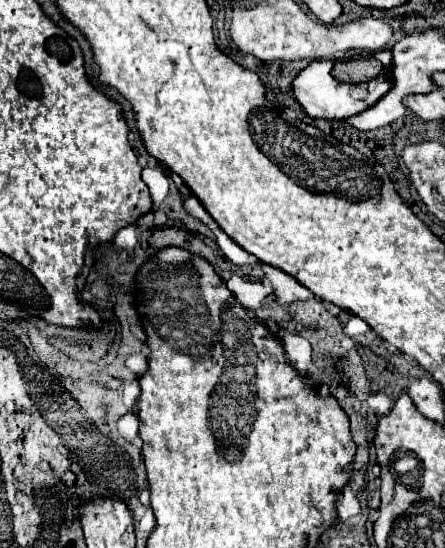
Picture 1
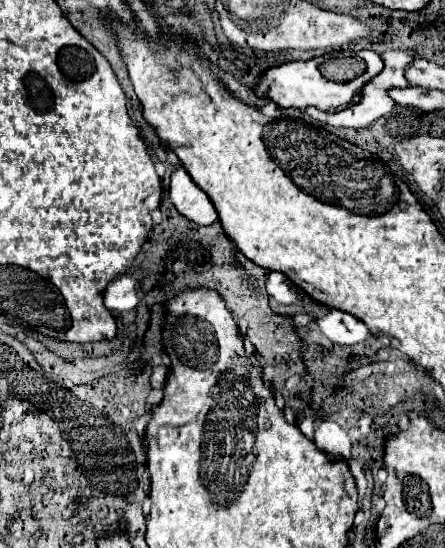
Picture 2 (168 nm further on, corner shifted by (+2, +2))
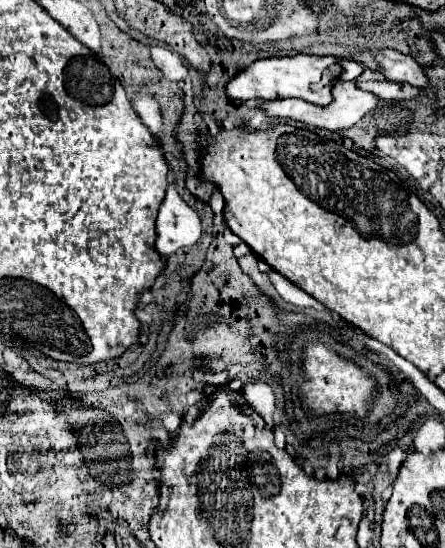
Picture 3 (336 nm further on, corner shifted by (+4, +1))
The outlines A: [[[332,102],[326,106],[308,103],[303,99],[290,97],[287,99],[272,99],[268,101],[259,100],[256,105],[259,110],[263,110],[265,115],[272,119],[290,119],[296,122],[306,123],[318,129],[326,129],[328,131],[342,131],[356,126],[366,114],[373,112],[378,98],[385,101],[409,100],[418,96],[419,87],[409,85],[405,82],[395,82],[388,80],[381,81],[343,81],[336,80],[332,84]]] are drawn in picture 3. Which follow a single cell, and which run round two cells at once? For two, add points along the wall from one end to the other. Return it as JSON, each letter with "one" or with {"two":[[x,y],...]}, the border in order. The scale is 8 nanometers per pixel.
{"A":{"two":[[357,80],[355,83],[360,88],[371,92],[377,98]]}}

